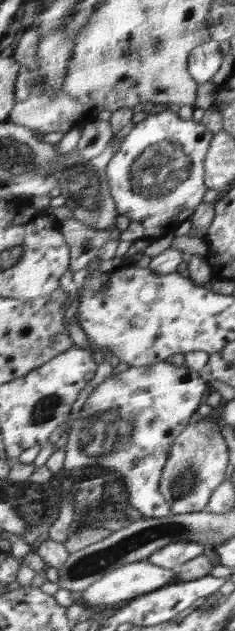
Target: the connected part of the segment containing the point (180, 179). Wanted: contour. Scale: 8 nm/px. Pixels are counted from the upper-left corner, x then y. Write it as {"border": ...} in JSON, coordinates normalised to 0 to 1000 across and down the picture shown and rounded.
{"border":[[[732,171],[634,182],[583,195],[532,216],[447,268],[464,304],[472,314],[489,317],[489,330],[506,341],[549,345],[549,361],[515,371],[532,384],[570,387],[596,379],[638,380],[715,372],[740,374],[783,363],[809,369],[809,363],[791,360],[885,300],[885,293],[872,292],[872,277],[864,277],[872,276],[864,257],[889,241],[906,216],[915,211],[889,208],[872,197],[830,193],[821,189],[783,190],[762,185],[753,176],[732,176]]]}

